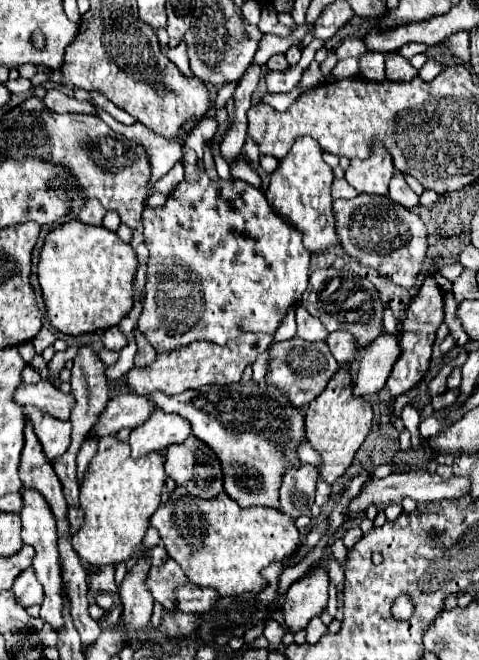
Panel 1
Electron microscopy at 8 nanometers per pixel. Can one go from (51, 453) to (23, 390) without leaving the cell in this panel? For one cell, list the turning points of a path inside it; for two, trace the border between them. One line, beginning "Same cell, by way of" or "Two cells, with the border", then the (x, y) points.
Two cells, with the border (28, 409), (38, 408), (40, 411), (43, 411), (44, 413), (47, 413), (48, 415), (55, 417), (56, 419), (61, 419), (64, 421), (69, 420)

